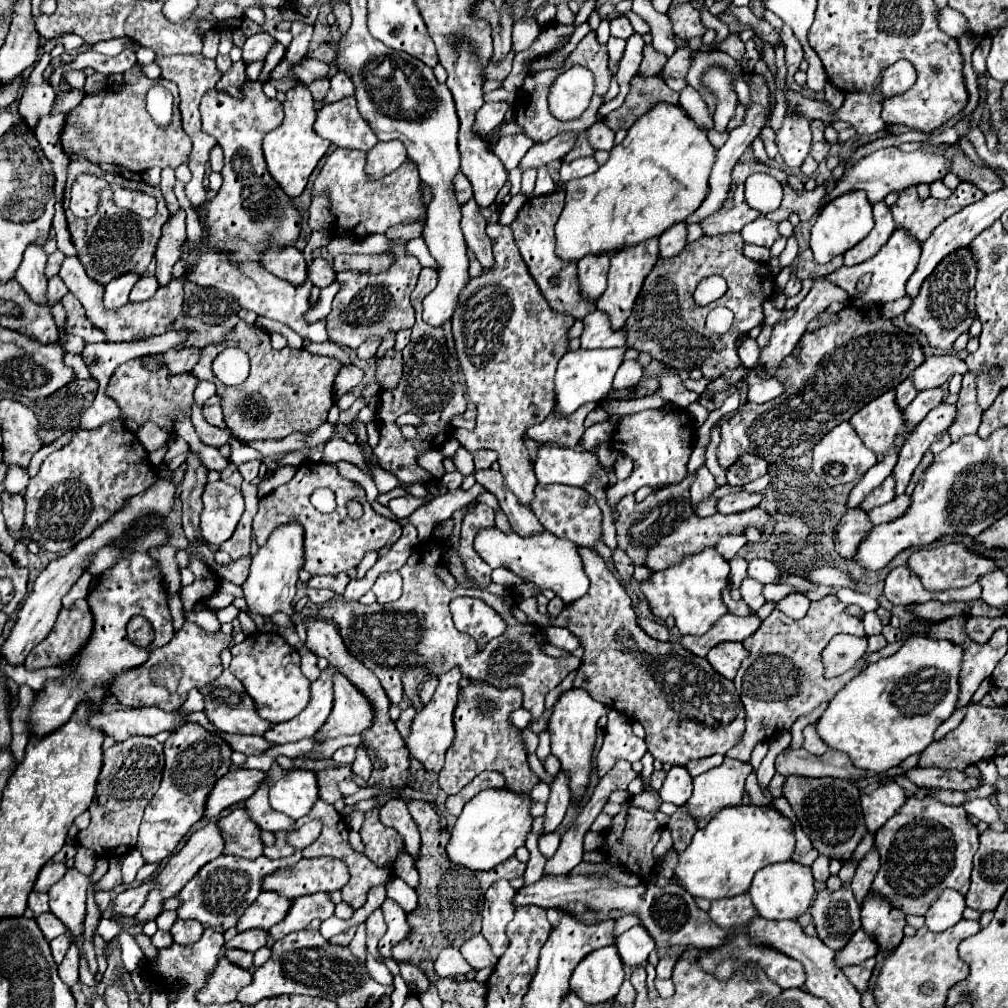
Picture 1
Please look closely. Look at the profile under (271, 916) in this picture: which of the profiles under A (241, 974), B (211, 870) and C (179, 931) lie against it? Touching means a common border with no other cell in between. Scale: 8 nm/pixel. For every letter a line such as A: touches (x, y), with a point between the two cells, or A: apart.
A: apart
B: touches (247, 907)
C: apart

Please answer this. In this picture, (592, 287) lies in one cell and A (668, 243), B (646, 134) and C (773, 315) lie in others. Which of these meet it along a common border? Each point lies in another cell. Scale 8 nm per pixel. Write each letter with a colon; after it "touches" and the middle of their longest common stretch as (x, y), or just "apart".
A: apart
B: touches (594, 254)
C: apart

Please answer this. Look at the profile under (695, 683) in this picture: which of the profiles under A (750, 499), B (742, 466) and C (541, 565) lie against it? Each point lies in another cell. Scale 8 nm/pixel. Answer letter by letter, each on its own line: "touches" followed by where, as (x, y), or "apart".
A: apart
B: apart
C: touches (584, 573)

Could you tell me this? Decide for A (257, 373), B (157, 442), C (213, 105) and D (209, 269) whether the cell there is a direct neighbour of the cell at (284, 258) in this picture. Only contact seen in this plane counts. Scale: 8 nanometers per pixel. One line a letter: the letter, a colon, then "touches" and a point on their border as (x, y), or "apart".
A: apart
B: apart
C: touches (276, 247)
D: touches (280, 278)

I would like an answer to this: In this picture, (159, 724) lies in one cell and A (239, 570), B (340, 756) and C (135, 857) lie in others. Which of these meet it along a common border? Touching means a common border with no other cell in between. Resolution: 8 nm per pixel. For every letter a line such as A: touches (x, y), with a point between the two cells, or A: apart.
A: apart
B: apart
C: apart

